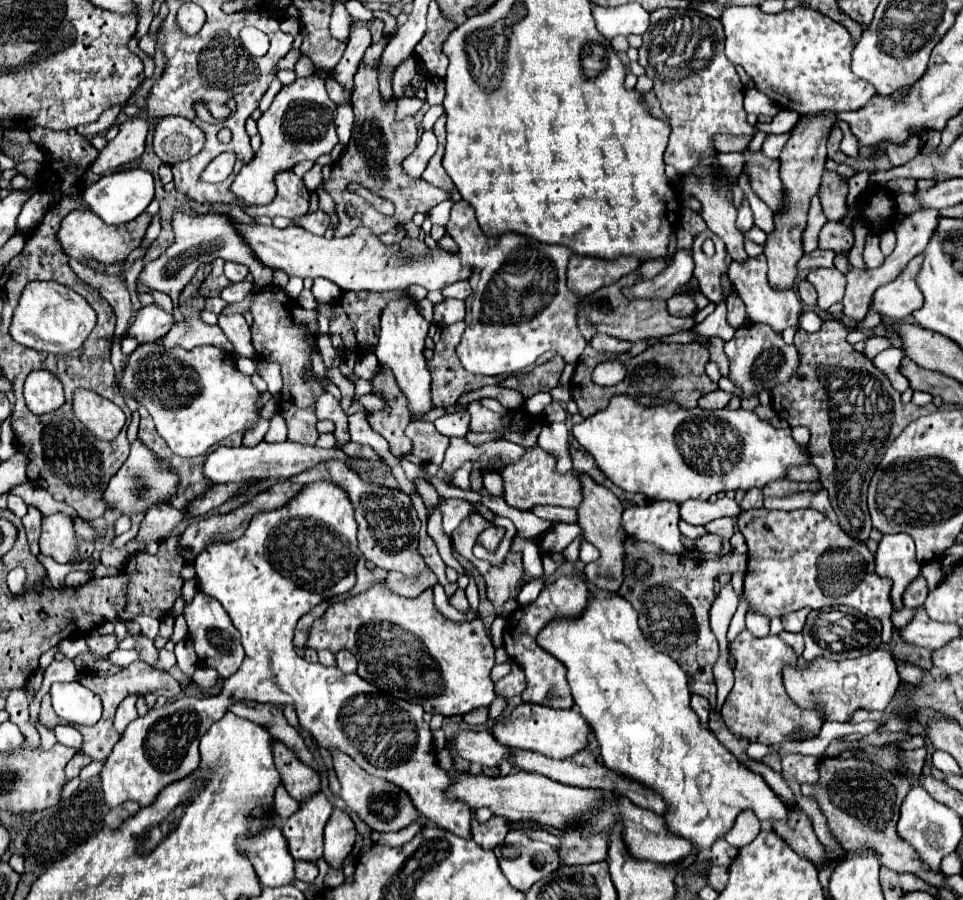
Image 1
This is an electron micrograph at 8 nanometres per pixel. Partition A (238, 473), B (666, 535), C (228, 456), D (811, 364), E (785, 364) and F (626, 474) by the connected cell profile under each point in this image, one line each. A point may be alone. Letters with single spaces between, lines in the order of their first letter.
A C
B
D
E
F

